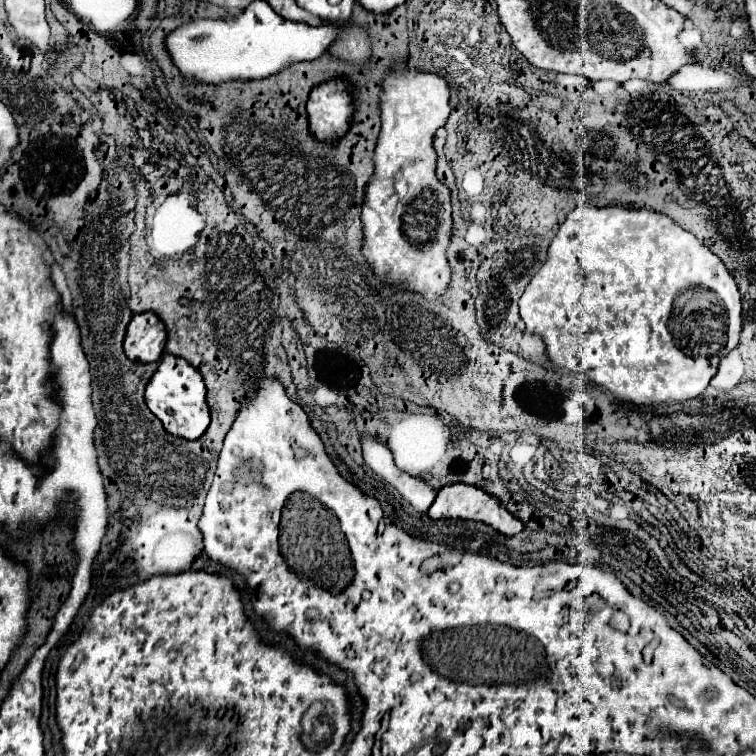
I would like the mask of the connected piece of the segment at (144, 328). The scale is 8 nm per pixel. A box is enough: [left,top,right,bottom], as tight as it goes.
[123,312,167,364]

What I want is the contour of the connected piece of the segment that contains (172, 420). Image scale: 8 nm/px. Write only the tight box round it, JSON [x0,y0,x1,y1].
[145,354,209,440]

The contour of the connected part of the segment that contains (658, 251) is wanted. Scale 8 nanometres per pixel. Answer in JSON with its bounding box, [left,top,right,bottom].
[519,206,741,406]

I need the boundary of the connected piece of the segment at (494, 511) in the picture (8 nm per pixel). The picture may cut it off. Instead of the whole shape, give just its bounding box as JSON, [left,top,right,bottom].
[429,484,523,536]

